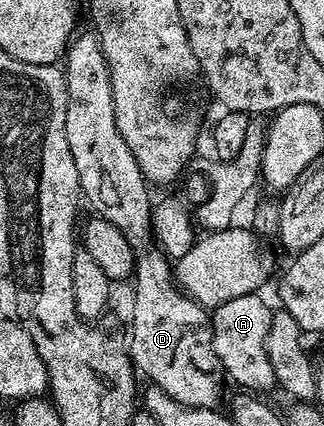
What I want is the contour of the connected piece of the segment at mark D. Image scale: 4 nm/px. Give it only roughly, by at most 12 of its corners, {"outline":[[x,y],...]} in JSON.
{"outline":[[92,31],[63,57],[82,197],[131,242],[129,357],[184,408],[216,409],[205,307],[153,239],[150,185]]}

